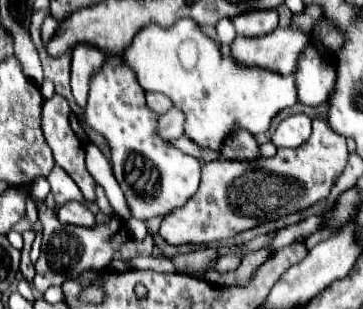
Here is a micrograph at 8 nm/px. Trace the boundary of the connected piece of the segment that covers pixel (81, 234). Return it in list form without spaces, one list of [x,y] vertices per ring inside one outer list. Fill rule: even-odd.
[[[38,204],[36,208],[38,208],[38,218],[44,226],[42,250],[40,250],[40,258],[36,262],[36,276],[34,276],[34,288],[38,292],[44,292],[52,284],[60,286],[66,278],[78,278],[78,274],[82,270],[90,270],[96,266],[110,266],[114,252],[120,250],[120,246],[130,240],[130,232],[122,224],[118,228],[114,228],[108,222],[92,226],[92,228],[60,224],[54,210],[48,210],[44,204]],[[64,268],[72,268],[72,270],[68,274],[64,274]]]

